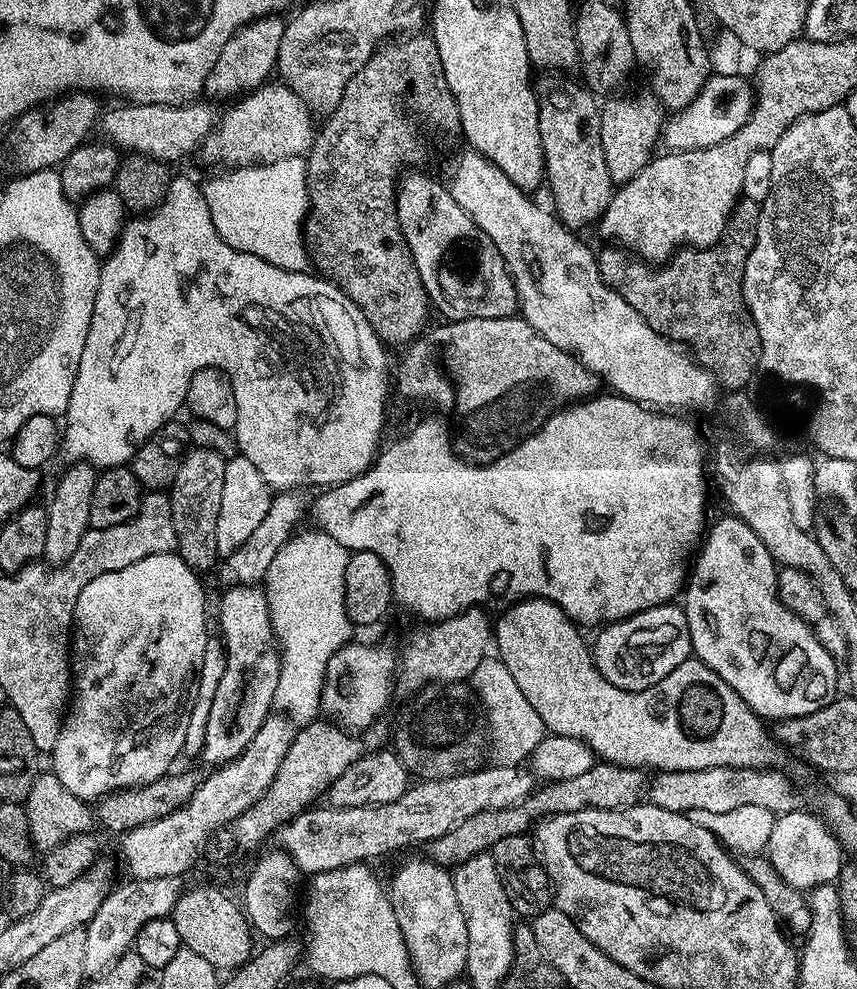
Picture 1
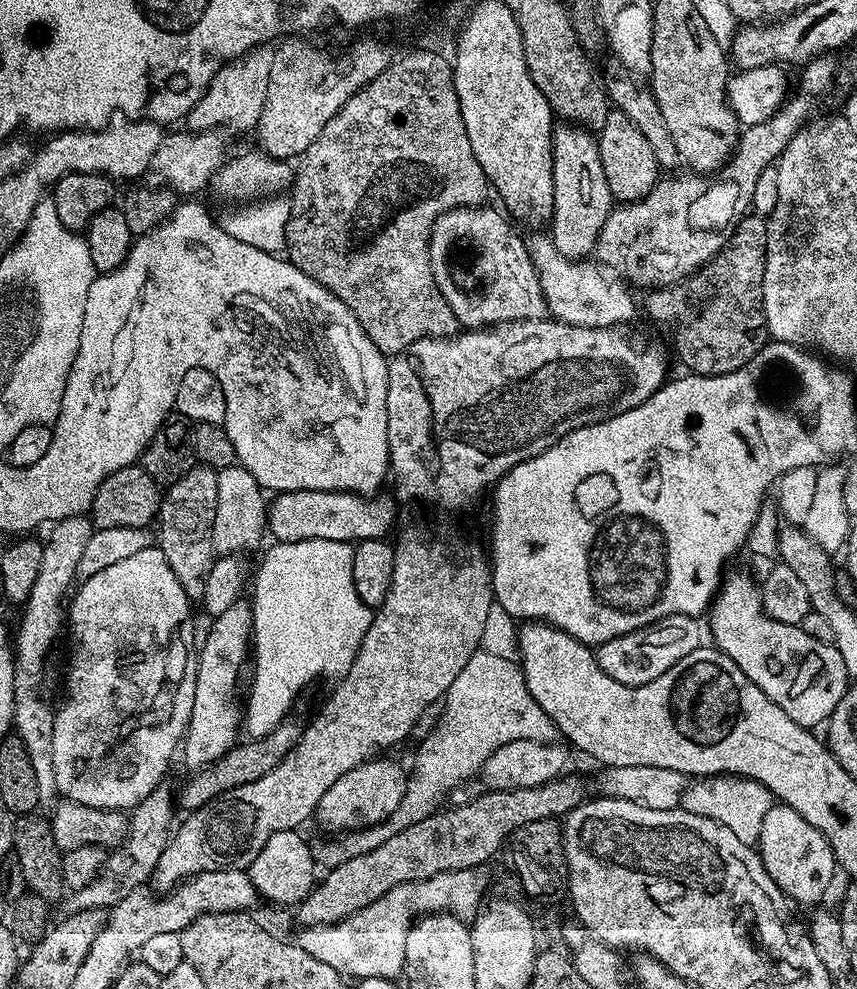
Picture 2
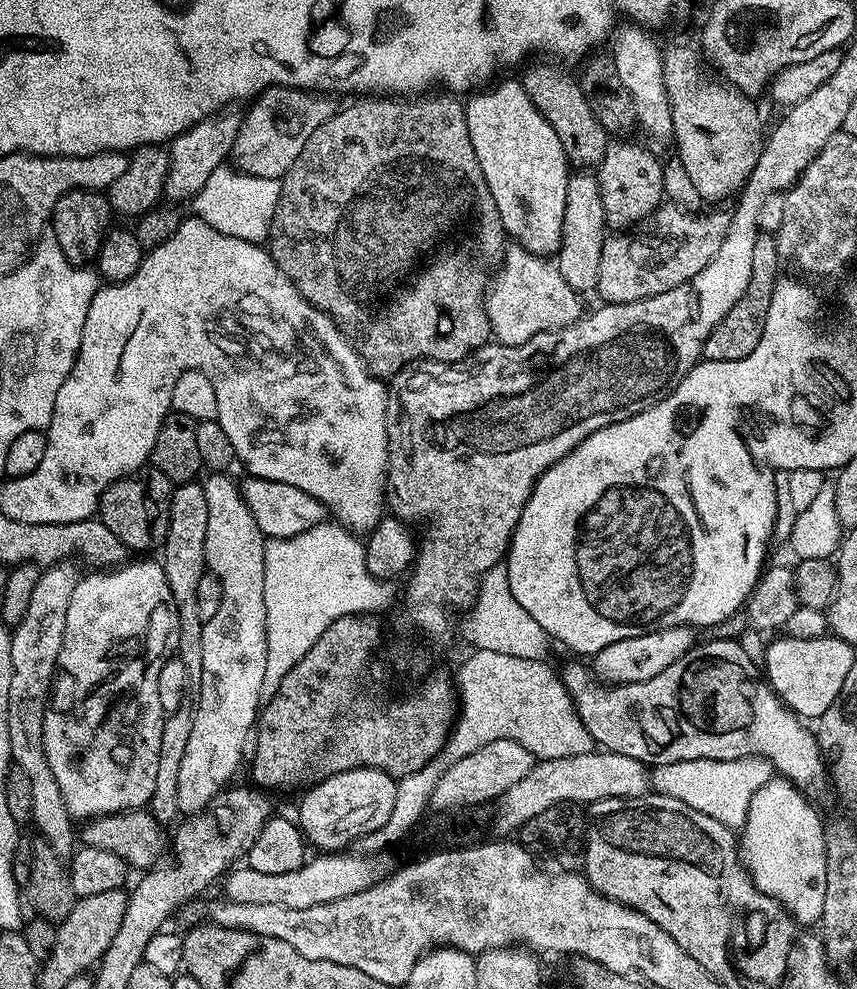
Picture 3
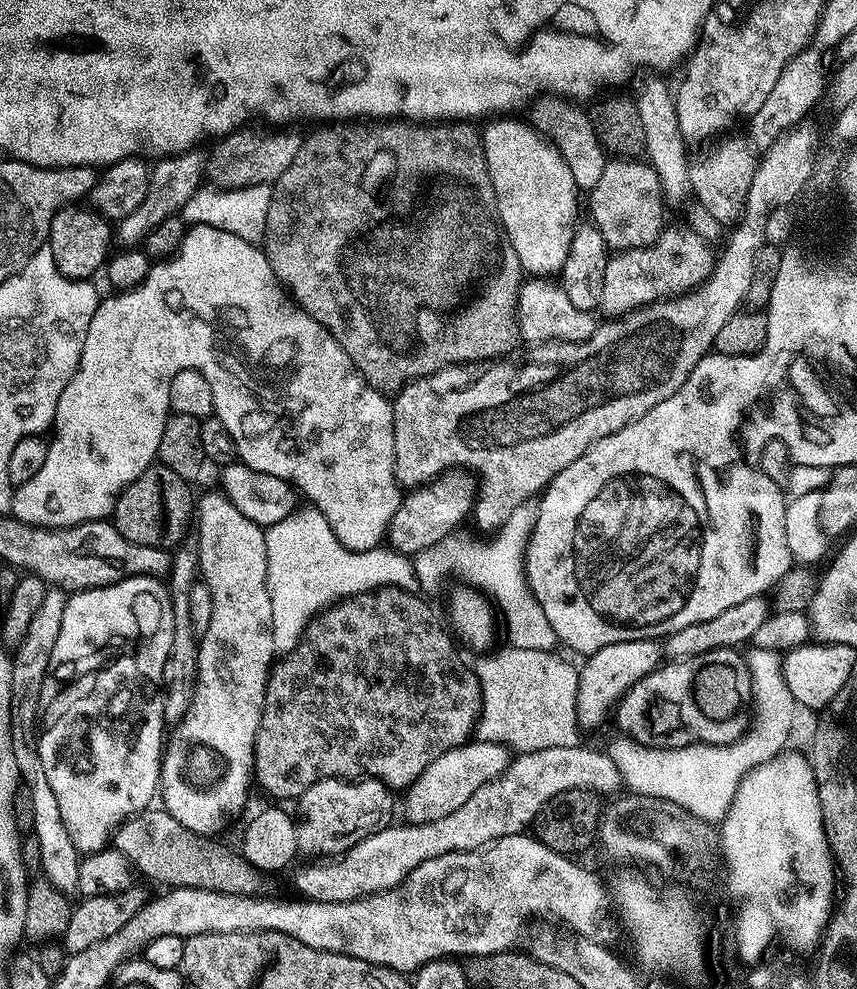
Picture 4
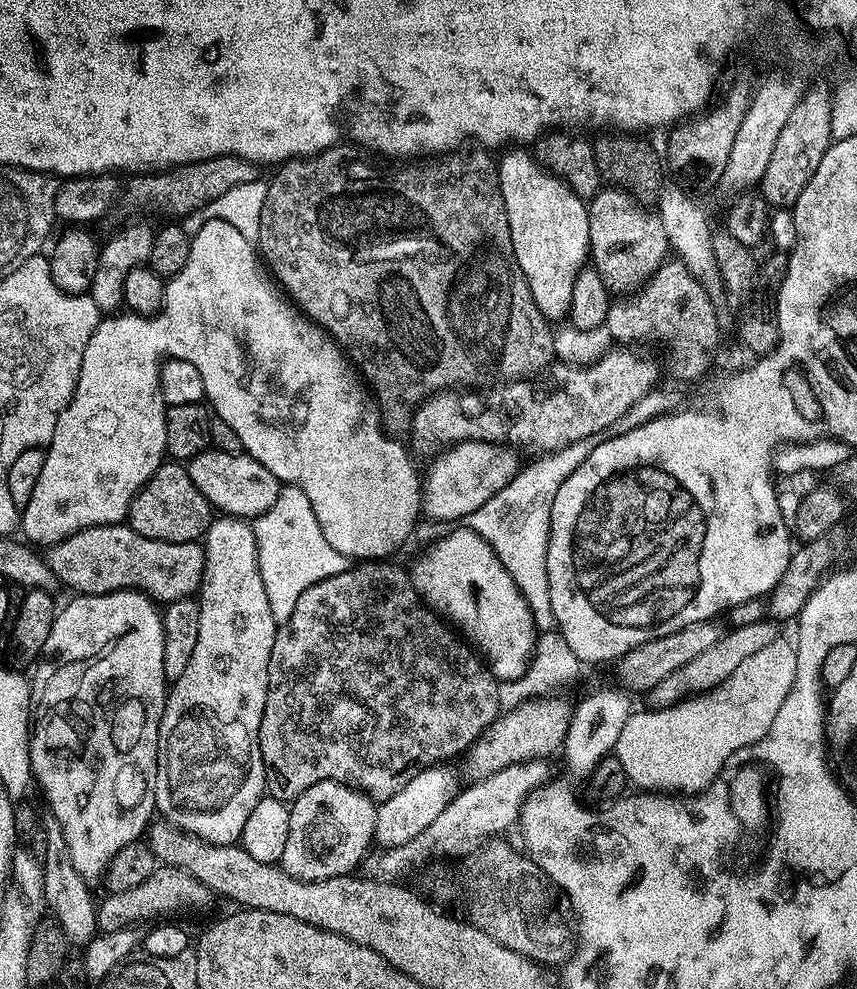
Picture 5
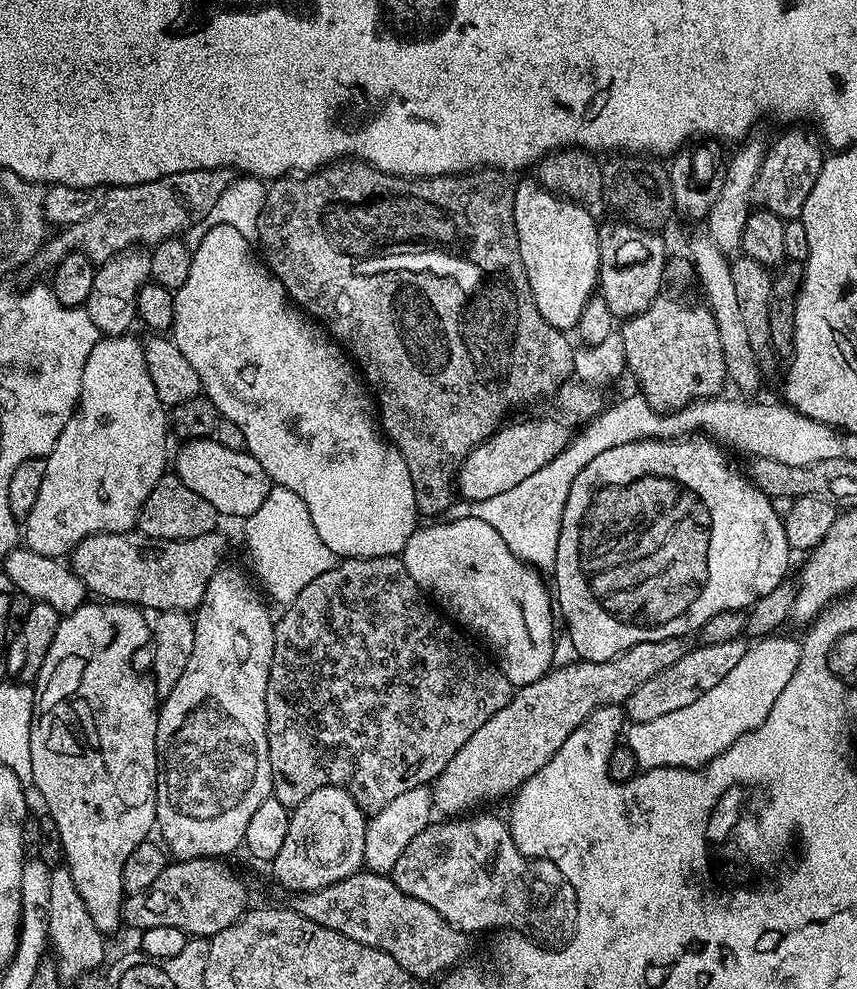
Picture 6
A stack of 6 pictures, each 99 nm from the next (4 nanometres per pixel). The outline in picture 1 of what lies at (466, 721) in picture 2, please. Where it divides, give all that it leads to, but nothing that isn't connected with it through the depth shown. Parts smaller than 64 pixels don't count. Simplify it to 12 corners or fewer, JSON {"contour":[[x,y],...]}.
{"contour":[[499,658],[470,687],[486,717],[490,756],[520,766],[546,729]]}

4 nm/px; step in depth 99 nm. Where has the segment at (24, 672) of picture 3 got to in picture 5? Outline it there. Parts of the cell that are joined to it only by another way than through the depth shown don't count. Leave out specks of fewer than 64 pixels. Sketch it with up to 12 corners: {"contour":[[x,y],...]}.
{"contour":[[42,820],[44,902],[73,945],[97,935],[89,881],[62,826]]}

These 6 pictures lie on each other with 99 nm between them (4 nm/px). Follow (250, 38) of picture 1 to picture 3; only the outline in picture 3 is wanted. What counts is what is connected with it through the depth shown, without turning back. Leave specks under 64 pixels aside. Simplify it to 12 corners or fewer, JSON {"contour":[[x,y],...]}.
{"contour":[[221,110],[167,145],[164,196],[191,201],[229,159],[241,113]]}

